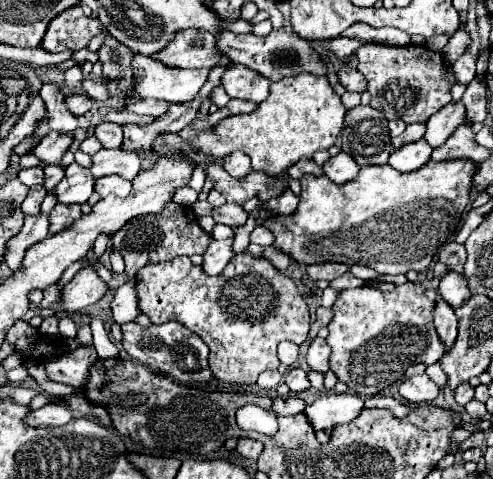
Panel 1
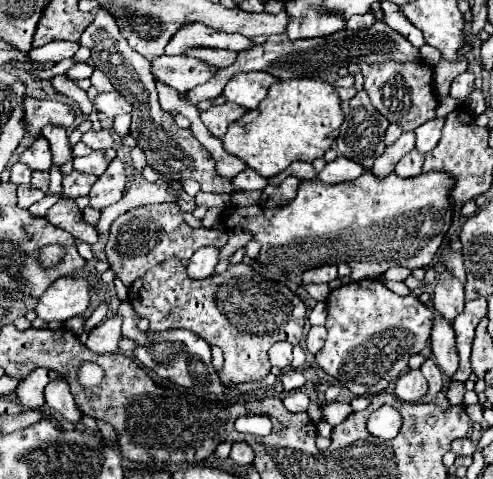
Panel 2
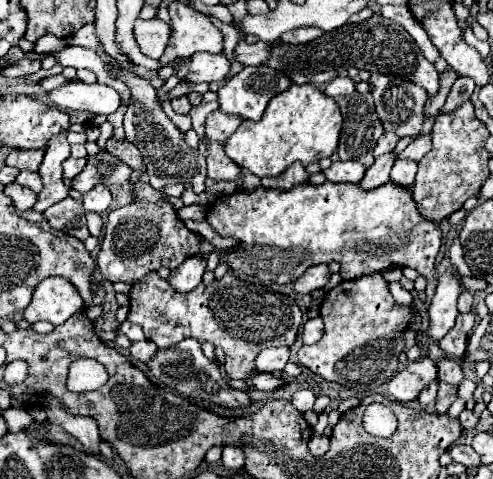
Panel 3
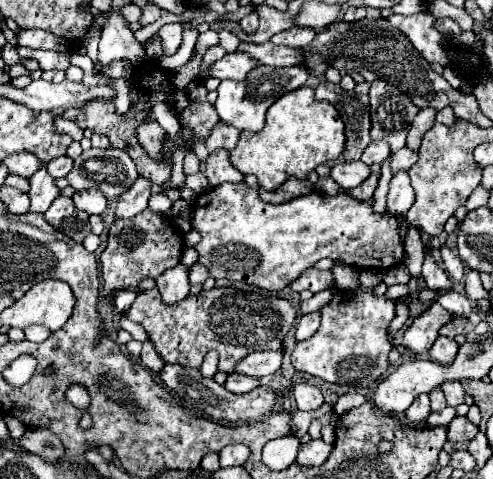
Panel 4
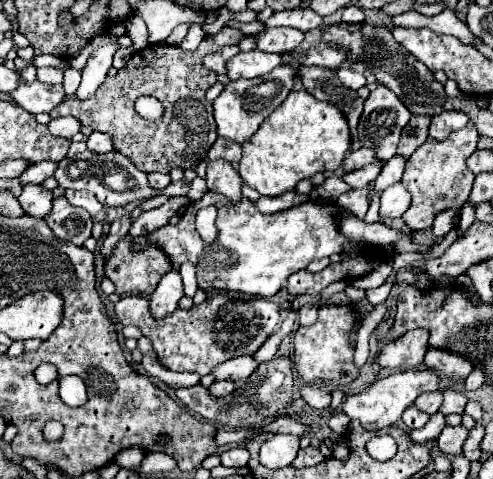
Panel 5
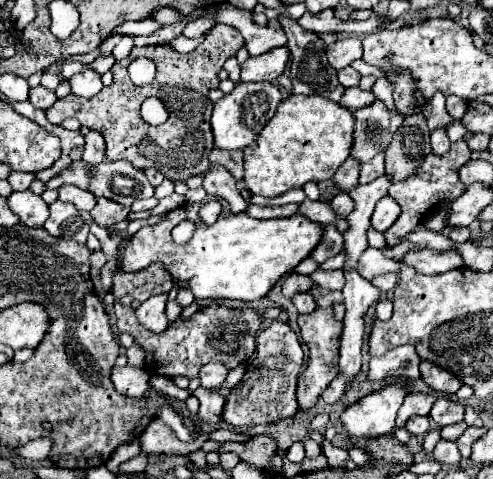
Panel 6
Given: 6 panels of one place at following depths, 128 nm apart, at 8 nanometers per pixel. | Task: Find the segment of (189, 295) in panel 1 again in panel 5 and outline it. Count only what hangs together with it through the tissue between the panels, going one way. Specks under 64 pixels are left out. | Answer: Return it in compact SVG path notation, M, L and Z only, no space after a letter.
M212 292L202 304L188 310L176 308L164 320L156 320L150 314L150 298L124 296L116 304L116 316L122 326L134 324L142 330L166 368L174 372L198 372L204 376L230 358L254 354L280 322L280 306L252 294L232 292L230 296L228 292Z

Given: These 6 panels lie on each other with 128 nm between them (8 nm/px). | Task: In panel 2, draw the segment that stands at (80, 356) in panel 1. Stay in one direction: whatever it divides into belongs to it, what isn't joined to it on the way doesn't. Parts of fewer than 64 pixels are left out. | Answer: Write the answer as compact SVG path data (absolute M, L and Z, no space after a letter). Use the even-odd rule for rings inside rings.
M114 314L112 318L104 320L102 324L98 324L86 340L86 348L96 352L96 354L110 354L110 352L118 352L118 342L122 338L120 332L122 326L122 316ZM36 368L27 378L20 381L16 388L16 397L25 409L40 409L45 404L44 388L48 382L62 378L58 372L46 368Z

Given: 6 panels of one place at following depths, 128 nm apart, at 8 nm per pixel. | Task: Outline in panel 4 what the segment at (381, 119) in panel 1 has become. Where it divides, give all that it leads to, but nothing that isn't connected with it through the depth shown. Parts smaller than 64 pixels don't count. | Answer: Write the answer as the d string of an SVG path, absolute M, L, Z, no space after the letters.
M324 82L316 88L316 98L318 100L328 100L330 104L336 106L344 120L344 134L346 134L346 144L342 158L346 162L360 160L364 148L372 142L370 138L370 98L364 94L356 92L342 92L338 84Z

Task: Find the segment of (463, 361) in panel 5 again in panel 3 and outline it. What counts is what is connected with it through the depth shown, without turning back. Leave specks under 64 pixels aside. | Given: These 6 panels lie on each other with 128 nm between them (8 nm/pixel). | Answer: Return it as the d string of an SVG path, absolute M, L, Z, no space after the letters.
M466 312L466 314L458 314L456 326L440 340L440 348L448 358L462 358L468 346L468 334L476 324L476 314L474 312Z

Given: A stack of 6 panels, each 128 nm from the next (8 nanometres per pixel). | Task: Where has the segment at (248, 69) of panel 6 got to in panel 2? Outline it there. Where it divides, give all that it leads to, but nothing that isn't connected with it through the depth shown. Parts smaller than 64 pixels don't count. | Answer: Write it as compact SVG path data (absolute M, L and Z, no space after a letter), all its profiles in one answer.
M160 56L152 60L150 70L156 82L166 84L180 94L190 92L216 74L216 68L188 56Z

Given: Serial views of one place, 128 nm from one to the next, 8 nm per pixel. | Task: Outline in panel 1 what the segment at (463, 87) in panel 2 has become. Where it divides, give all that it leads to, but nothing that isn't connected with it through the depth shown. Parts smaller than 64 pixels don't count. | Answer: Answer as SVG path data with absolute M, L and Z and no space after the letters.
M466 50L466 52L452 64L452 68L454 68L454 74L456 74L458 82L468 84L468 82L472 82L474 74L476 74L476 56L472 56L470 50Z

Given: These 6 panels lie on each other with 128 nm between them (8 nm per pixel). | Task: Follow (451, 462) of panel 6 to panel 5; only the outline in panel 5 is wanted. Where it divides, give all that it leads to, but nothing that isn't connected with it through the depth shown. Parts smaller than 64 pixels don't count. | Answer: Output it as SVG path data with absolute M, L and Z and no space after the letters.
M446 426L442 430L442 434L438 436L438 448L444 454L450 454L450 456L462 454L462 444L466 442L466 438L468 438L468 428L464 428L464 426Z

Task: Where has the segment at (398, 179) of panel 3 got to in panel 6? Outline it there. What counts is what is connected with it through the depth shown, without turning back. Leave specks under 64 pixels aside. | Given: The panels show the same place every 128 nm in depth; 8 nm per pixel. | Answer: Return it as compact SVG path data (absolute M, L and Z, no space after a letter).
M384 196L376 204L376 210L374 210L374 216L372 216L372 228L378 230L378 232L386 232L396 222L400 212L402 212L400 204L392 196Z

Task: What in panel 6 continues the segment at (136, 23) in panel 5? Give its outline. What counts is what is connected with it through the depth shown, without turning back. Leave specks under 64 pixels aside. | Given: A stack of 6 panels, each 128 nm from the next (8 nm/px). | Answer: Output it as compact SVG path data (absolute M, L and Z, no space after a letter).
M122 36L122 40L120 40L118 46L114 48L114 58L116 58L116 60L126 58L132 48L134 48L134 38L132 38L132 36Z

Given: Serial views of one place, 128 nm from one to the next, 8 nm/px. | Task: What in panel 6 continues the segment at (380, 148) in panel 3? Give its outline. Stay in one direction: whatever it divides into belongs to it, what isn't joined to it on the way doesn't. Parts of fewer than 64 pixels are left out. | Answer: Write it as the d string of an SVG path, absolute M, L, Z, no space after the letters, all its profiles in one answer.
M346 158L344 164L338 168L338 172L334 174L334 184L338 190L346 192L346 190L352 190L352 186L358 186L358 168L360 168L360 162Z

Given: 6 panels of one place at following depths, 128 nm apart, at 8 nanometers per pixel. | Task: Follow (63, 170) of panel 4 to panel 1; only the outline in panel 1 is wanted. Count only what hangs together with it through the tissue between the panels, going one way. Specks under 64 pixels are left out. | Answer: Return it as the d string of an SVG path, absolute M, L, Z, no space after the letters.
M100 150L92 158L94 158L94 164L92 164L90 172L94 178L118 174L126 180L132 180L140 172L138 154L126 154L124 150Z

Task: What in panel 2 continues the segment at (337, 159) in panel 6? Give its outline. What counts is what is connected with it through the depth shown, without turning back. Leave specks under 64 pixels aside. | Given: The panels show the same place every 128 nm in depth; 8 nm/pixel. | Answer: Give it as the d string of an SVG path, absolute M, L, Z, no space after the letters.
M292 78L292 80L278 80L272 84L266 100L254 108L248 110L240 120L232 122L228 126L228 132L224 134L224 148L226 152L238 156L248 164L248 168L256 170L264 178L272 178L286 170L292 162L302 160L302 162L312 162L332 146L334 138L338 136L338 128L344 120L344 114L340 110L340 98L336 90L320 78Z

